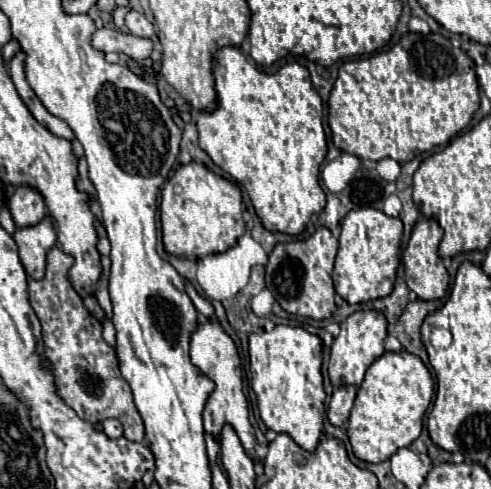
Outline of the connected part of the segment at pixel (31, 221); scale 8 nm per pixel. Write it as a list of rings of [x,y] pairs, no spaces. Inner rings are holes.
[[[26,186],[16,188],[16,192],[10,196],[8,210],[16,228],[36,226],[46,218],[44,200],[40,198],[40,194],[36,194],[36,190]]]

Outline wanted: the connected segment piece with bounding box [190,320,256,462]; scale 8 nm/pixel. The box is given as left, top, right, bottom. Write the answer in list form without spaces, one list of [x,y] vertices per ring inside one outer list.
[[[212,320],[212,322],[200,322],[196,334],[192,336],[192,346],[190,346],[190,358],[192,358],[192,364],[204,374],[208,376],[216,388],[212,392],[212,398],[208,398],[208,406],[204,410],[204,428],[208,434],[212,434],[218,442],[220,442],[220,434],[222,434],[222,428],[228,424],[234,428],[234,432],[238,434],[240,442],[242,442],[242,448],[246,450],[246,454],[256,462],[256,436],[254,436],[254,430],[250,426],[250,420],[248,420],[248,402],[246,402],[246,396],[242,392],[242,370],[240,370],[240,358],[238,358],[238,352],[236,352],[236,346],[234,342],[230,340],[228,334],[222,332],[218,320]]]

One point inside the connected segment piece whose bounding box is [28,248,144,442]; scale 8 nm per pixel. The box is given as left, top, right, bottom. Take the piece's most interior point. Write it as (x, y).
(87, 376)

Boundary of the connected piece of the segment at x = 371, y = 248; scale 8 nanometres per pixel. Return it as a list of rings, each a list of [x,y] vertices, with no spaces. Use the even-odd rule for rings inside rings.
[[[376,208],[350,210],[342,220],[340,250],[334,264],[334,288],[348,304],[362,304],[376,298],[386,298],[396,280],[400,264],[402,220],[390,218]]]

